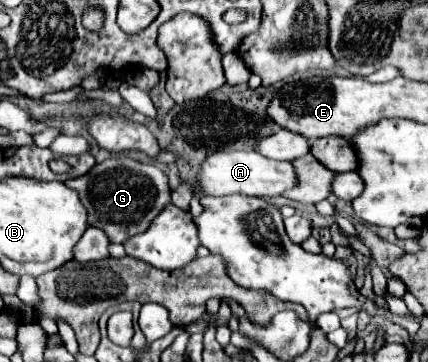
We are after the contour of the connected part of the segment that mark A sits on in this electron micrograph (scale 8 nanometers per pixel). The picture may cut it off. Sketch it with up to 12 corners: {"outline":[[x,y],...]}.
{"outline":[[255,151],[203,159],[189,211],[207,195],[279,197],[293,165]]}

